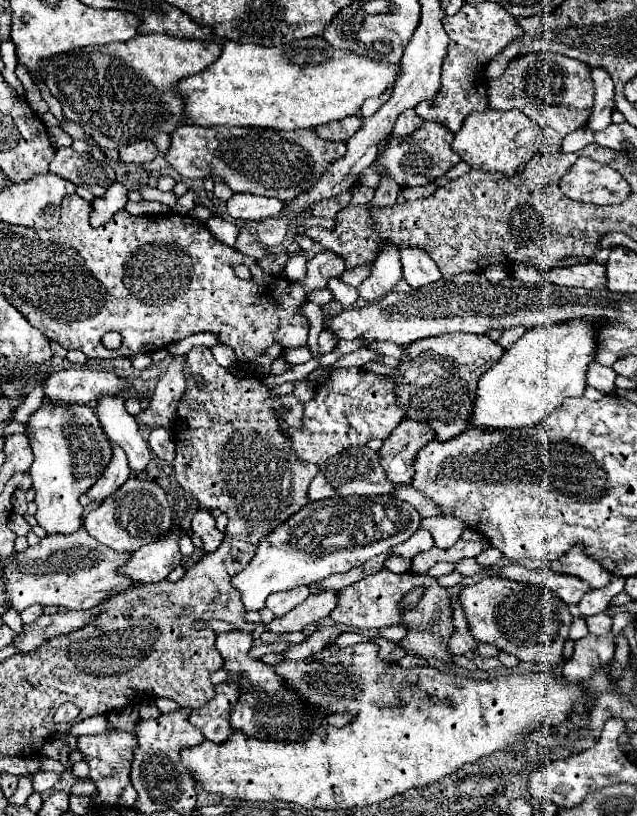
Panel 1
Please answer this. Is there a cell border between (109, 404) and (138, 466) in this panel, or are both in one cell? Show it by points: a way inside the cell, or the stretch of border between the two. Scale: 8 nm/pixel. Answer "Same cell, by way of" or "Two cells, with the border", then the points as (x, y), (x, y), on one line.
Same cell, by way of (128, 435)

